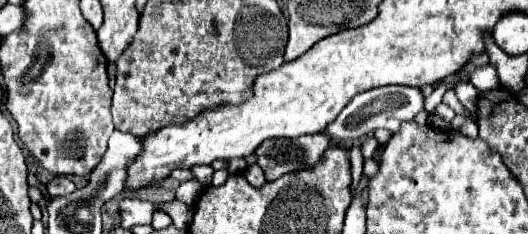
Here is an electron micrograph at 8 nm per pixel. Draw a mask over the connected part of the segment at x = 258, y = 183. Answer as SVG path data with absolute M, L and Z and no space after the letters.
M253 164L253 166L249 166L249 168L245 170L245 178L247 178L249 184L253 184L255 188L261 188L263 184L267 184L265 172L261 172L261 168L259 168L257 164Z

